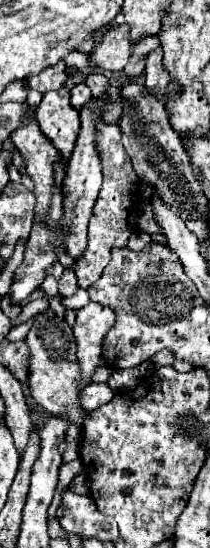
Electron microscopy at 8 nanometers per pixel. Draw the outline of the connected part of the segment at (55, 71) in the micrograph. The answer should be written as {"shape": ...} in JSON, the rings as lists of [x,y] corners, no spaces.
{"shape":[[[58,62],[54,66],[48,66],[40,74],[28,78],[30,88],[32,90],[38,90],[40,94],[44,94],[48,90],[60,90],[66,84],[66,80],[68,80],[68,72],[64,68],[64,62]]]}

